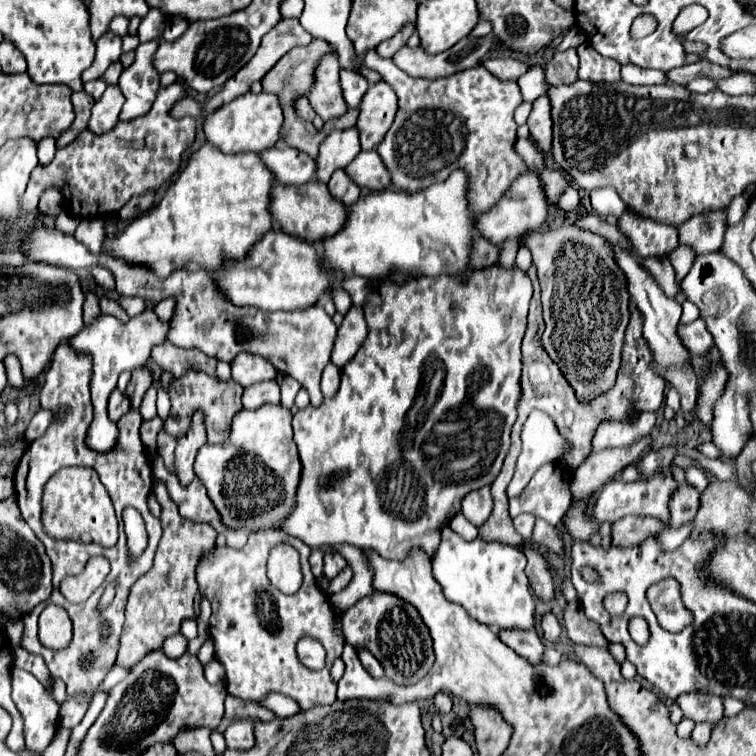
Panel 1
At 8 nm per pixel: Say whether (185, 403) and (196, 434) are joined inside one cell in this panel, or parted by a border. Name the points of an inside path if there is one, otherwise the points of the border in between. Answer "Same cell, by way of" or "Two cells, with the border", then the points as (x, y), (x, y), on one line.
Two cells, with the border (177, 439), (189, 431), (193, 416), (197, 412), (202, 412), (207, 443)

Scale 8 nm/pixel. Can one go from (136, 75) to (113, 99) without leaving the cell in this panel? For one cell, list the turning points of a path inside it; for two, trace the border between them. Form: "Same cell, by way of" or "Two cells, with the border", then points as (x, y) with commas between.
Two cells, with the border (118, 84), (119, 88), (121, 89), (121, 92), (123, 93), (123, 96), (125, 97), (125, 103), (123, 104), (119, 116), (120, 121)

